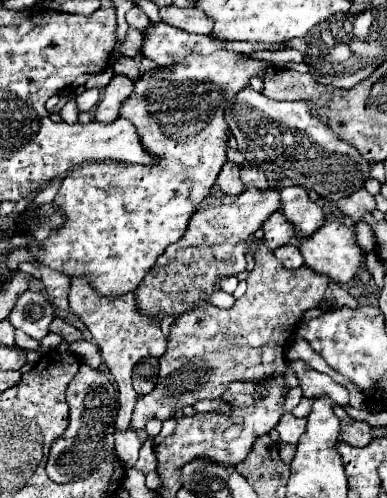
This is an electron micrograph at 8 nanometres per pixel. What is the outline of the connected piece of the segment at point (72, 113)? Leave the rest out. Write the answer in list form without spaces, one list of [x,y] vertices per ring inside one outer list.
[[[68,100],[66,104],[64,104],[64,108],[60,110],[60,116],[62,116],[62,120],[64,122],[76,122],[78,120],[78,106],[76,106],[76,100]]]

